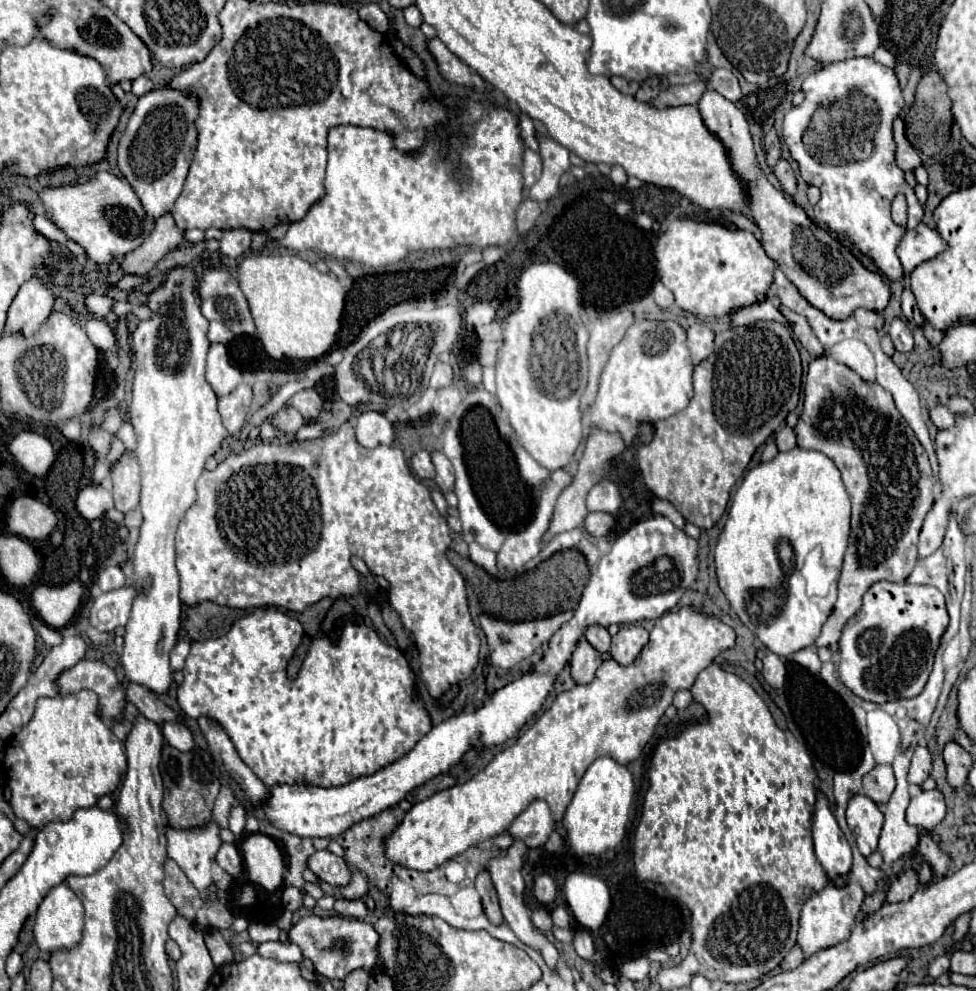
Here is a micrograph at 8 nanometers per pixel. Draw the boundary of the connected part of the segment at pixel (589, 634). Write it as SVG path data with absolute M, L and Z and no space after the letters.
M592 625L584 631L586 639L600 651L600 653L606 653L610 649L610 633L606 627L600 627L600 625Z

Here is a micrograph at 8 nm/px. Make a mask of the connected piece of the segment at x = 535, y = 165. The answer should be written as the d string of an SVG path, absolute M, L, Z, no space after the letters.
M526 149L524 151L524 165L522 165L522 173L524 173L524 193L528 193L528 189L532 187L532 183L536 183L536 179L540 177L542 171L542 159L536 151Z

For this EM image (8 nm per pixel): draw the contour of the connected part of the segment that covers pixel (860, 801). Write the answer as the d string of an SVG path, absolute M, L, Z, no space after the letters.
M862 793L850 797L846 807L846 821L850 831L856 835L856 845L864 857L878 847L878 837L884 825L884 815L878 805Z

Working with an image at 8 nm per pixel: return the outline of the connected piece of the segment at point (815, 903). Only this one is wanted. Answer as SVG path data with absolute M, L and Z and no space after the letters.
M830 881L822 891L814 893L802 907L800 913L800 931L798 931L798 945L802 947L804 955L810 957L816 951L830 947L838 941L848 939L854 923L856 923L856 915L860 911L860 905L864 901L864 891L858 883L846 881L844 885L836 885L834 881Z

